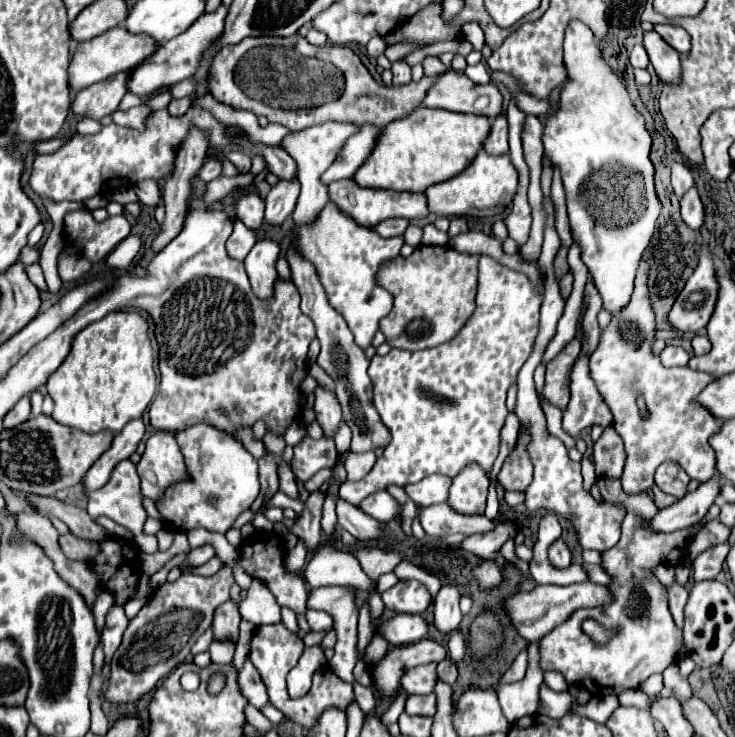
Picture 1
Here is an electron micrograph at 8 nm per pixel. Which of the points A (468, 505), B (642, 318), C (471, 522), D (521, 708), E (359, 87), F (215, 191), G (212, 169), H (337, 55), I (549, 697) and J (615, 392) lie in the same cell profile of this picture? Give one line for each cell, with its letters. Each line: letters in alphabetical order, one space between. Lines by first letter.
A
B J
C
D
E H
F
G
I

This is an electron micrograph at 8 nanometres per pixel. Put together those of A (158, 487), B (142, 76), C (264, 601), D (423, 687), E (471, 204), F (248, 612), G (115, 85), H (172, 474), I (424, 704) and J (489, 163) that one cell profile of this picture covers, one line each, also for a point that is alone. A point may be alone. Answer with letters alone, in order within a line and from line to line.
A H
B
C F
D
E J
G
I

